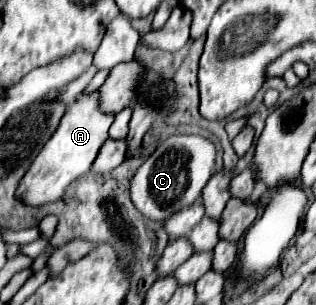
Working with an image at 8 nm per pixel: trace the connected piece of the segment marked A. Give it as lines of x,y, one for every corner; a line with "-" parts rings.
94,91
94,93
78,97
72,105
66,107
60,127
56,129
52,139
48,139
48,143
38,153
38,157
34,159
28,173
22,177
22,181
18,185
16,197
22,203
38,207
38,205
44,205
50,201
58,201
58,199
62,199
64,191
68,189
68,185
72,181
76,181
80,175
90,171
100,147
108,139
108,129
114,121
114,115
100,111
98,99
100,99
100,95
98,95
98,91

